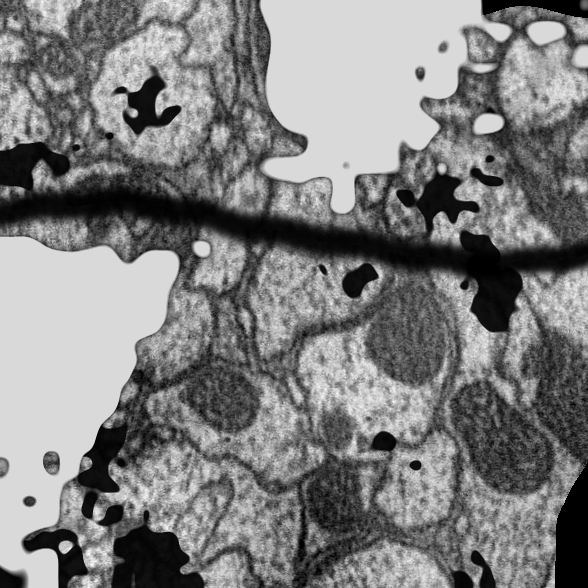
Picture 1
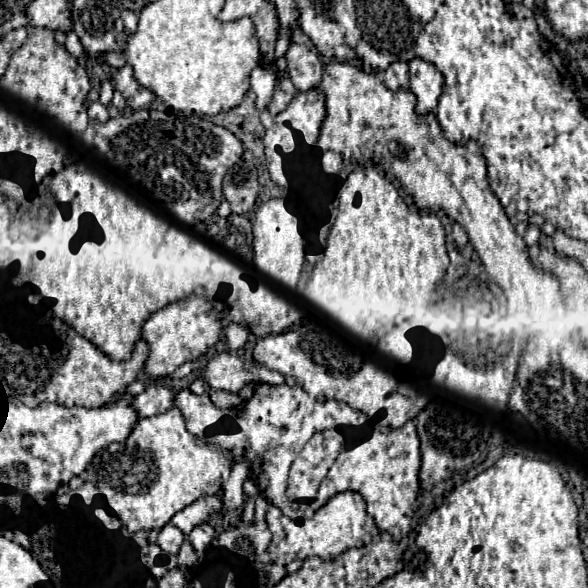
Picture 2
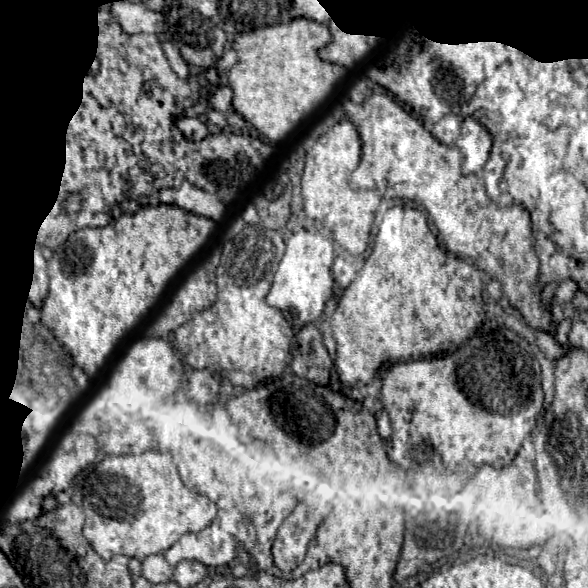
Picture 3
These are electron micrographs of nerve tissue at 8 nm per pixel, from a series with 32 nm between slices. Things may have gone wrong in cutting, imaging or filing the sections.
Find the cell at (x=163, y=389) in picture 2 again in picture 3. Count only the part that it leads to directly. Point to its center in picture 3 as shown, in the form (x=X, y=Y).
(x=122, y=433)

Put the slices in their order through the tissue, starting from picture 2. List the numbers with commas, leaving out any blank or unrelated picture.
2, 1, 3

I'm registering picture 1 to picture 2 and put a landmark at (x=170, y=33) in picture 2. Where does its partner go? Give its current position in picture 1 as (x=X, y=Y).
(x=134, y=74)

